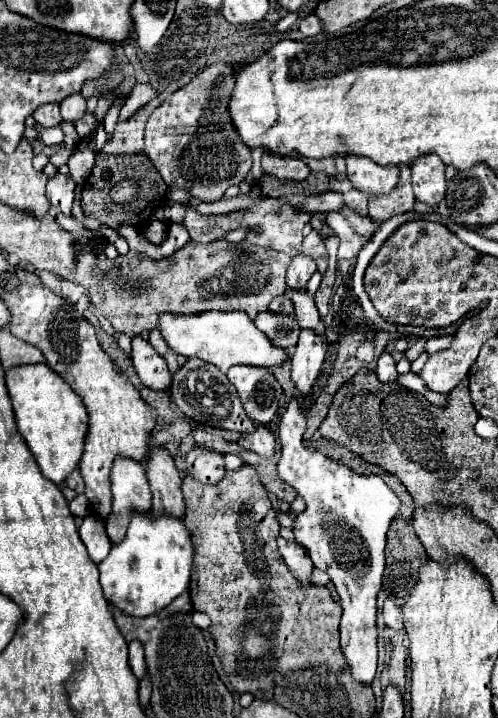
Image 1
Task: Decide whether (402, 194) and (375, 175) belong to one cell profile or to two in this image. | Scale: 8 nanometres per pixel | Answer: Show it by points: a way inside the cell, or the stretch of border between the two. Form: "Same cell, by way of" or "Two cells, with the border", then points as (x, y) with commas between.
Two cells, with the border (370, 197), (384, 196), (388, 193), (391, 193), (392, 189), (395, 189), (396, 185), (399, 183), (400, 167)

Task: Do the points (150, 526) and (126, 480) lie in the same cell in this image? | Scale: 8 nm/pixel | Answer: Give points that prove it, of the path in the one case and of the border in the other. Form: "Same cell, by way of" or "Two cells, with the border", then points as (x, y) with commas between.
Two cells, with the border (112, 545), (119, 544), (119, 542), (124, 540), (132, 517), (136, 513), (149, 513), (152, 511)

